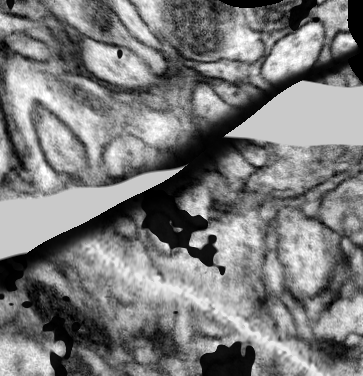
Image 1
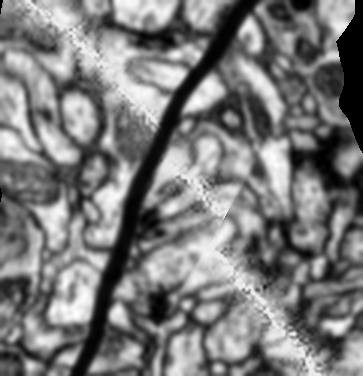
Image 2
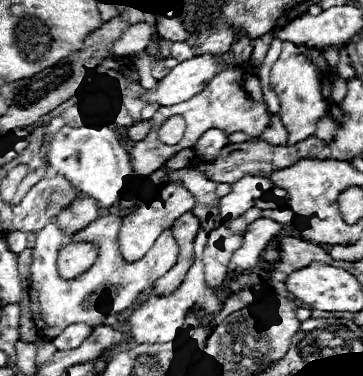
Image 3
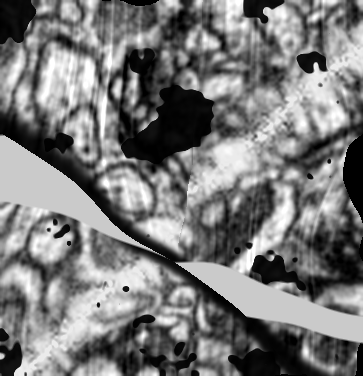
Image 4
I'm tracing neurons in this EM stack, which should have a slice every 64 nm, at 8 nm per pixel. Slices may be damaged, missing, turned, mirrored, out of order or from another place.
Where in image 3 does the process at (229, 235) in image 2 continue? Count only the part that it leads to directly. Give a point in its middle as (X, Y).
(209, 145)

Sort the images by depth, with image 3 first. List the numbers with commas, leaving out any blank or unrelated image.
3, 1, 2, 4

